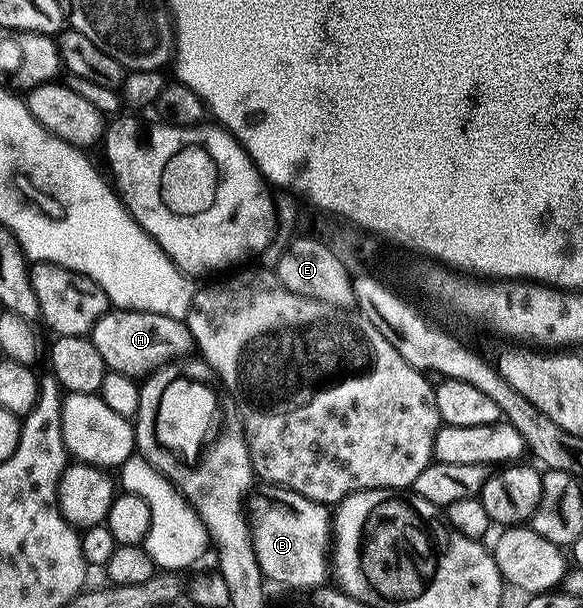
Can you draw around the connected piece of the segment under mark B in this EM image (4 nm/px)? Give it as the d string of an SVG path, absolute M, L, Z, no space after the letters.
M269 485L261 490L265 491L248 496L247 530L262 576L268 582L270 579L273 583L286 583L289 587L315 586L321 579L321 554L327 551L330 508L288 491L286 487Z

